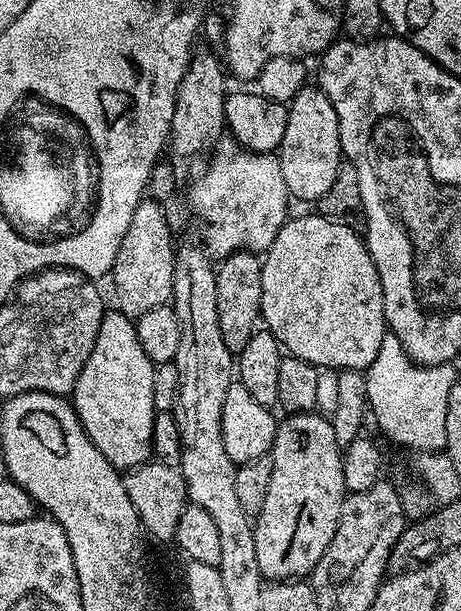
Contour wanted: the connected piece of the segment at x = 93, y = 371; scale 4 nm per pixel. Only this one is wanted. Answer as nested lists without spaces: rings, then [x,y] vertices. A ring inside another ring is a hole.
[[[120,311],[106,312],[99,323],[99,333],[95,335],[95,345],[91,347],[91,355],[87,355],[87,363],[83,363],[83,371],[79,371],[79,379],[71,394],[71,404],[86,435],[95,443],[97,450],[119,471],[137,469],[153,457],[153,360],[143,351],[139,344],[139,335],[134,318]]]

